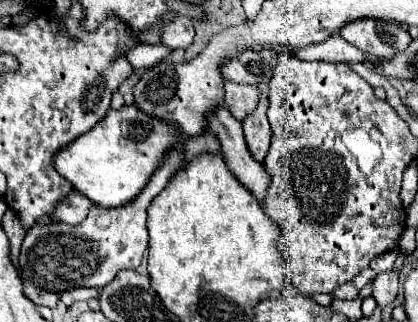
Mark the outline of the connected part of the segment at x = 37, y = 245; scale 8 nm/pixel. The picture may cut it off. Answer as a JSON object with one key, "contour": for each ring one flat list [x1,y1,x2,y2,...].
{"contour":[[181,149,177,153,169,153,165,157,165,163,157,169,157,173,153,173,151,181,147,183,147,187,143,189,143,193,131,201,125,207,117,207,117,209,91,209,89,217,81,223,81,225,65,225,65,223,53,223,53,225,35,225,35,229,29,229,21,247,21,255,19,255,19,267,23,277,37,285,39,289,49,289,51,293,65,293,65,291,73,291,79,287,105,287,107,283,113,281,113,277,121,271,121,269,137,269,141,263,141,257,147,249,147,209,151,205,151,201,167,187,169,177,175,173,175,169,181,165,183,157,181,157]]}

